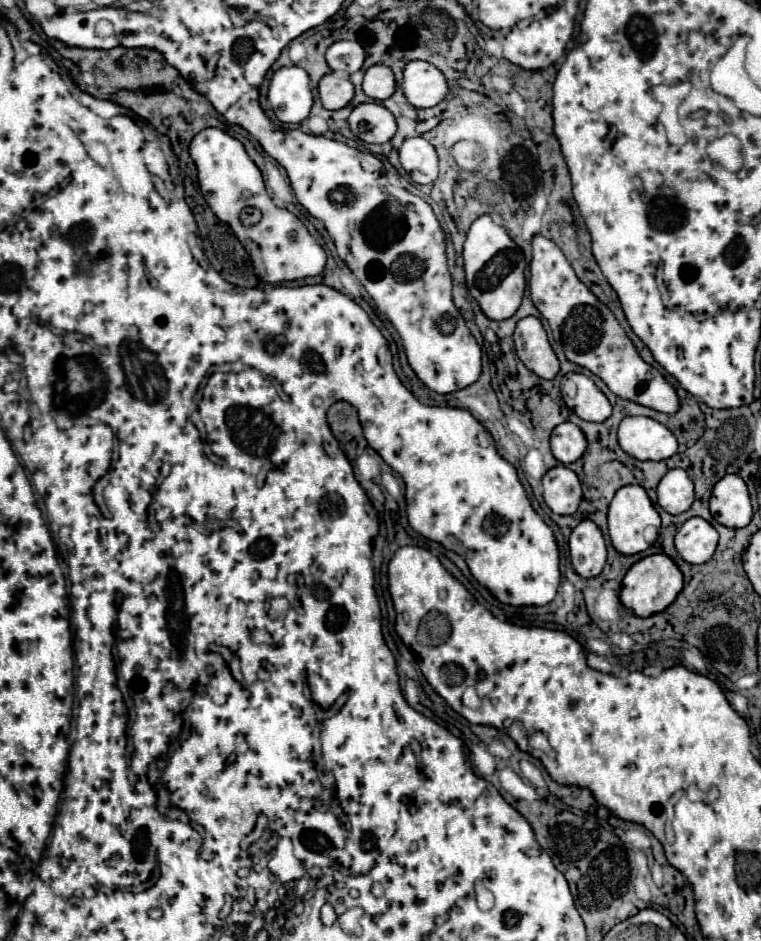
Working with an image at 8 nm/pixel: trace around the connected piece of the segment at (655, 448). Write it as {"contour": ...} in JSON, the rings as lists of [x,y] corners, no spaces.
{"contour":[[[626,416],[618,428],[620,448],[636,460],[666,460],[676,454],[674,434],[660,422],[644,416]]]}

